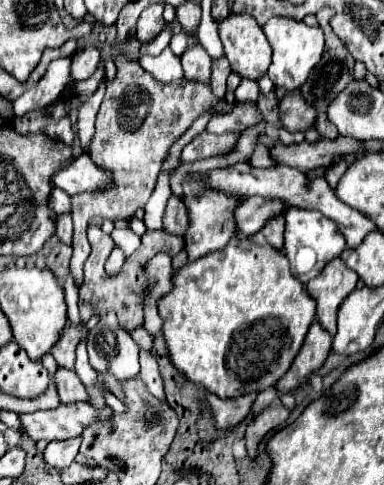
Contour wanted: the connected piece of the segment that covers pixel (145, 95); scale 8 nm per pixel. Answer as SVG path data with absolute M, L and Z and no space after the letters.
M118 55L116 57L116 67L118 73L112 81L106 81L106 95L104 101L98 109L96 115L96 133L94 133L94 141L90 147L90 157L92 161L100 167L110 171L112 181L104 190L93 192L78 193L72 197L72 219L74 219L74 239L72 239L72 247L74 247L74 255L70 259L70 271L76 279L76 285L80 287L82 283L82 267L84 261L88 259L88 243L86 243L86 227L92 221L92 217L96 219L126 219L130 215L136 213L138 207L144 207L146 201L150 199L162 161L168 155L170 145L204 113L210 115L218 115L218 113L230 113L230 109L234 109L234 103L228 103L226 99L216 99L216 95L212 93L212 87L206 83L194 83L188 77L182 77L180 81L172 81L172 83L160 83L156 81L148 71L144 71L140 67L140 63L136 59L128 59L126 55Z

